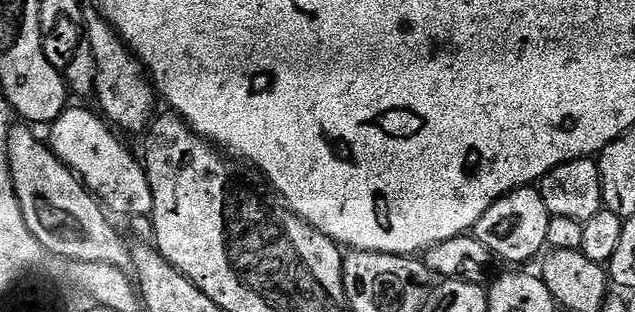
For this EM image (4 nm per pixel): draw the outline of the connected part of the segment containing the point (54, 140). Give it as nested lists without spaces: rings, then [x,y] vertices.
[[[67,107],[49,125],[49,149],[60,164],[67,166],[82,182],[83,188],[103,206],[108,214],[132,213],[146,218],[151,211],[151,192],[143,166],[133,161],[122,143],[110,133],[108,124],[98,115],[85,109]]]

